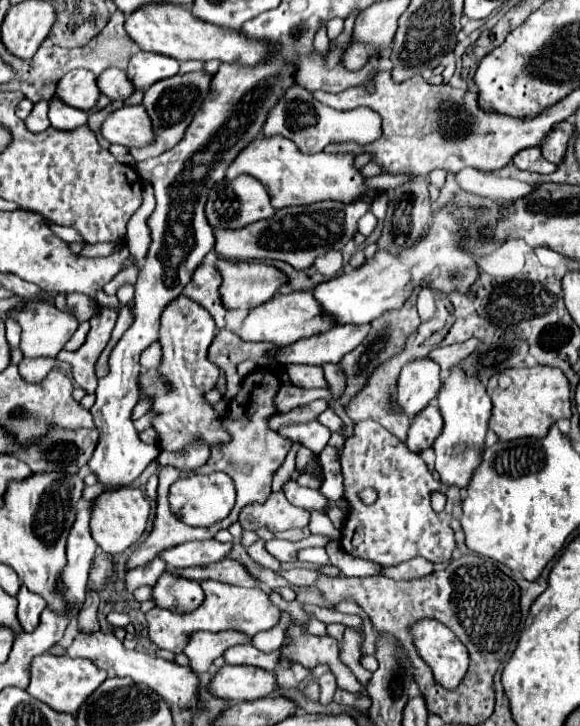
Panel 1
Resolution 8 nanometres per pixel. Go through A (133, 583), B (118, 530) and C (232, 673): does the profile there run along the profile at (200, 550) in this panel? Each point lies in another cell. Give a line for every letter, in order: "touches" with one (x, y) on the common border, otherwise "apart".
A: touches (163, 562)
B: apart
C: apart

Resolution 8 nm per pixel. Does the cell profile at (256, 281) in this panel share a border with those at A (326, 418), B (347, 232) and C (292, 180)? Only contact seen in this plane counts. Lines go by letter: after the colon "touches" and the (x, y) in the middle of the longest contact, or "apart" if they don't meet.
A: apart
B: touches (240, 260)
C: apart

